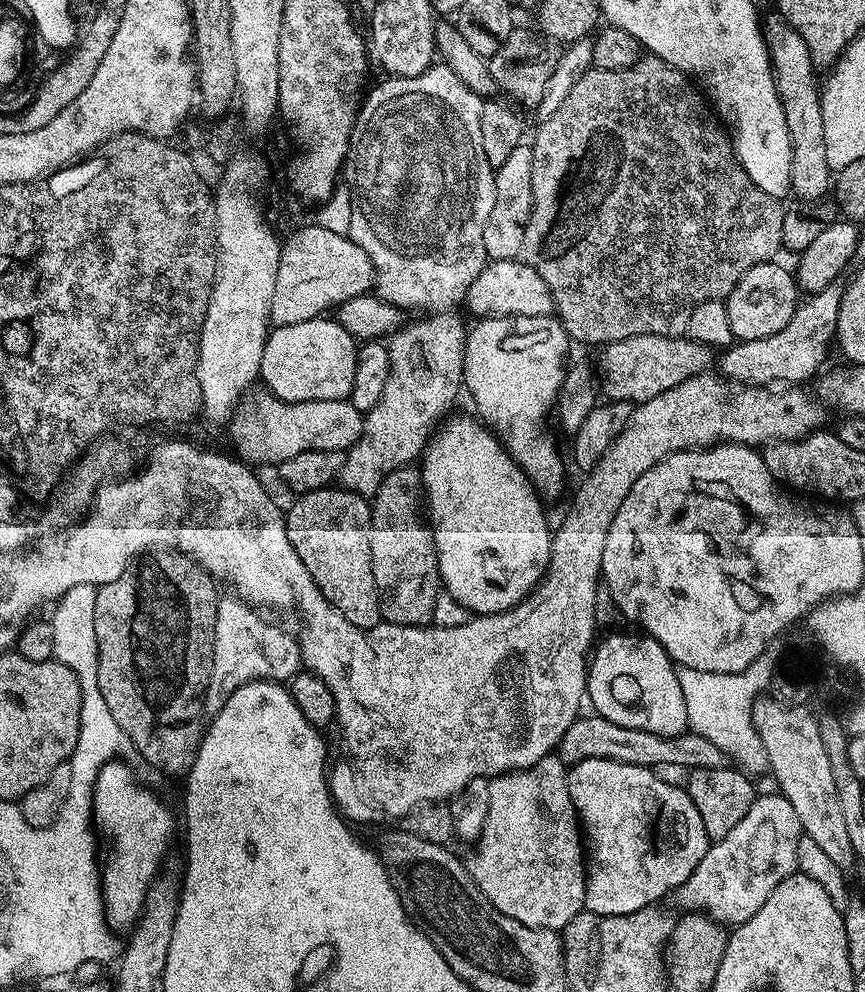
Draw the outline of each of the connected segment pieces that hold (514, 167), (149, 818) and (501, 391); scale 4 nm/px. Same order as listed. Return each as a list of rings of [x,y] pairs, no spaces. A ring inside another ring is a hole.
[[[521,142],[510,150],[506,162],[494,169],[494,207],[490,210],[490,218],[486,218],[486,226],[482,230],[482,242],[488,255],[488,260],[514,260],[521,255],[524,247],[524,231],[532,213],[534,198],[534,154],[532,145]]]
[[[119,759],[104,764],[98,778],[92,787],[92,819],[95,827],[101,833],[108,835],[108,861],[105,859],[100,873],[100,893],[104,896],[104,916],[108,919],[108,926],[113,930],[131,929],[144,911],[144,902],[148,898],[148,891],[157,883],[161,875],[160,867],[168,856],[168,847],[172,844],[172,835],[178,832],[178,820],[172,817],[172,812],[147,788],[136,781],[136,776],[120,764]]]
[[[486,316],[477,319],[475,323],[473,328],[471,325],[467,329],[463,383],[466,392],[472,395],[472,404],[477,412],[475,415],[495,433],[504,451],[528,475],[535,491],[545,497],[552,496],[564,480],[564,460],[555,442],[544,436],[544,419],[547,416],[549,419],[564,381],[564,359],[570,347],[568,334],[559,319],[552,316]]]

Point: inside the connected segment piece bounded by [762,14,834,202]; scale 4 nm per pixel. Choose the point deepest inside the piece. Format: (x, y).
(811, 177)

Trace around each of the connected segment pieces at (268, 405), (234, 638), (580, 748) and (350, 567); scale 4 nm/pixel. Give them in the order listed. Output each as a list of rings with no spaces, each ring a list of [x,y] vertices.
[[[259,391],[245,395],[230,420],[232,440],[245,461],[278,466],[294,454],[306,454],[306,450],[343,453],[362,434],[364,420],[351,399],[285,404],[271,392]]]
[[[225,595],[218,602],[214,622],[214,650],[210,666],[210,686],[204,695],[204,714],[211,718],[226,706],[230,694],[255,680],[287,682],[301,671],[300,642],[272,620],[263,620],[251,604],[245,604],[235,595]]]
[[[595,714],[581,715],[562,734],[558,755],[565,764],[571,766],[589,760],[590,758],[606,758],[614,762],[622,762],[630,766],[642,766],[653,770],[661,763],[678,763],[686,769],[693,768],[723,768],[726,757],[714,742],[702,738],[702,734],[694,734],[691,730],[681,736],[663,736],[650,734],[646,730],[630,730],[630,726],[618,726],[618,722],[610,722]]]
[[[329,486],[313,492],[301,492],[286,508],[284,525],[290,546],[298,550],[298,558],[310,570],[310,578],[322,590],[333,607],[359,628],[372,628],[381,623],[378,594],[374,586],[374,570],[370,566],[368,517],[371,503],[348,488]]]

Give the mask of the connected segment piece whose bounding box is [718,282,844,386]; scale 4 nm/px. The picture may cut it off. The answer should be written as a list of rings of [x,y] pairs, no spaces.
[[[837,282],[826,286],[826,290],[809,295],[797,307],[794,318],[790,318],[790,322],[786,322],[786,327],[778,334],[733,343],[721,355],[724,356],[721,360],[719,357],[719,371],[729,380],[753,386],[798,386],[808,382],[804,380],[811,381],[821,371],[820,363],[828,347],[833,347],[843,294],[844,284]]]

